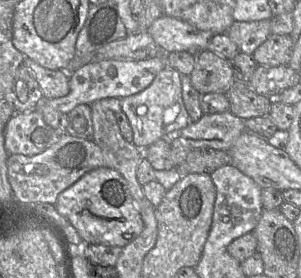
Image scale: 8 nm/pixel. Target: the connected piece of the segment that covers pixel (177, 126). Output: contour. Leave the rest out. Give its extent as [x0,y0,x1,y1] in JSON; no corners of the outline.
[121,66,191,149]

